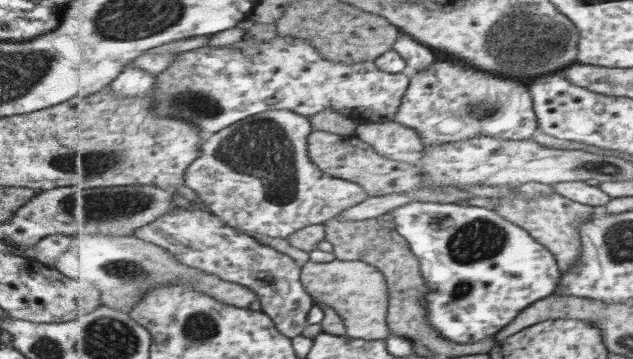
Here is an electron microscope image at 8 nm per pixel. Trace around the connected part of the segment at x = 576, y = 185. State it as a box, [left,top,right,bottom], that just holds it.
[549,181,612,210]

